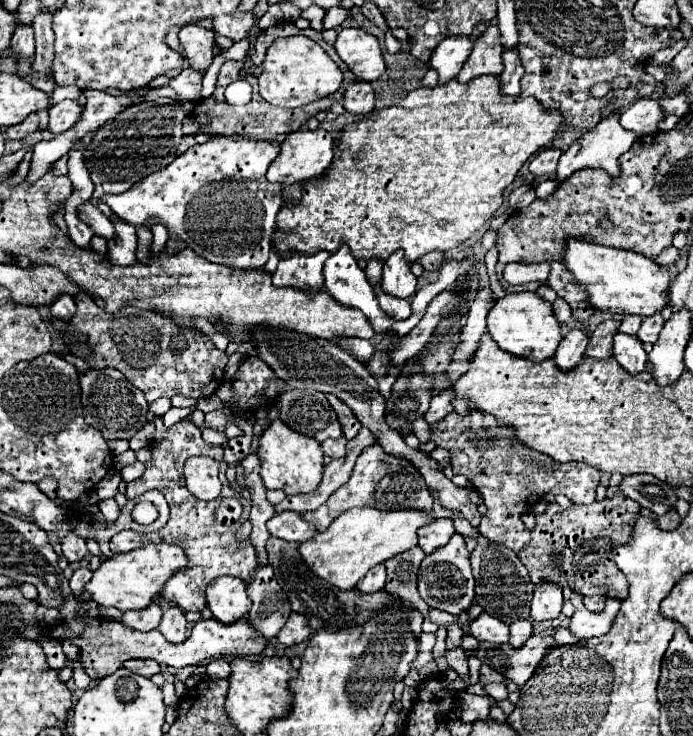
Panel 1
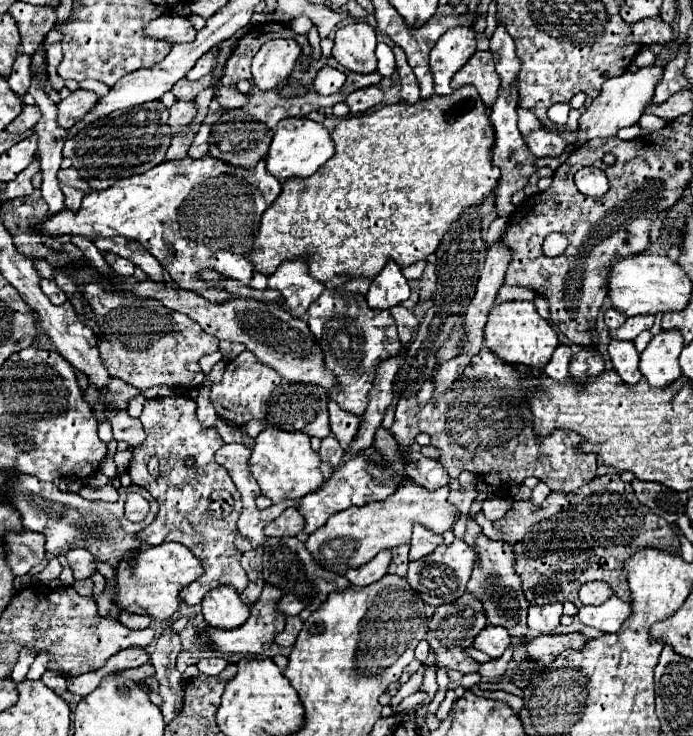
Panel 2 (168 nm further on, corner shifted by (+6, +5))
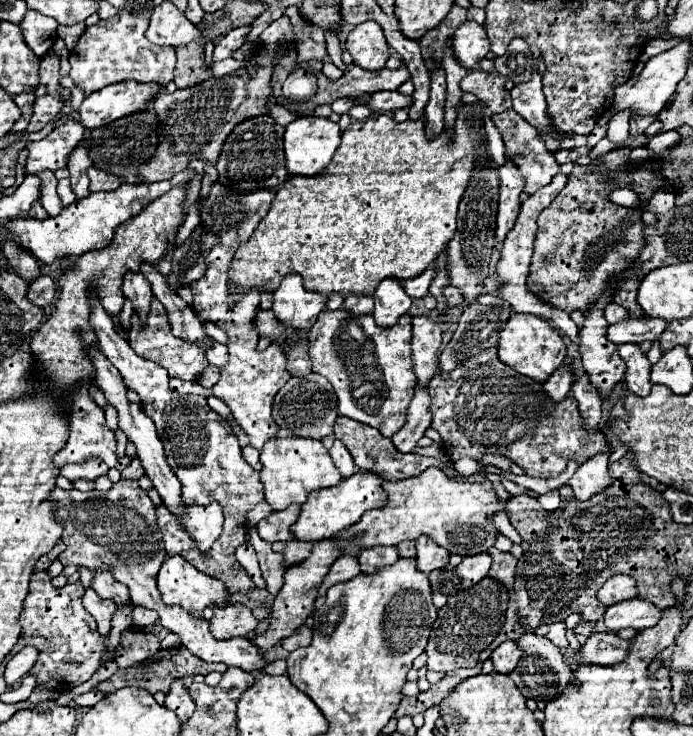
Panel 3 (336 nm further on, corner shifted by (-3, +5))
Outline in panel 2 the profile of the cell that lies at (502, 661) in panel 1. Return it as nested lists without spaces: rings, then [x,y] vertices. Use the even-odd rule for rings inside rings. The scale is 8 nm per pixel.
[[[567,633],[567,635],[541,635],[525,645],[529,659],[541,665],[549,665],[557,659],[565,649],[581,651],[587,643],[587,637],[581,633]]]

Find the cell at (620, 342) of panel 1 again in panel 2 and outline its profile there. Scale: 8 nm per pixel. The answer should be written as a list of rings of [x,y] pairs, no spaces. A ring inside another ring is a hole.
[[[611,341],[609,357],[613,361],[613,369],[621,375],[621,379],[627,385],[635,385],[635,381],[641,379],[641,373],[637,369],[639,353],[637,353],[633,341]]]

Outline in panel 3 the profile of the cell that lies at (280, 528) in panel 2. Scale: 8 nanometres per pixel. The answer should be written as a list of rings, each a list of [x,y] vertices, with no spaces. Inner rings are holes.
[[[290,505],[284,511],[274,511],[270,517],[262,519],[256,527],[262,539],[274,543],[274,541],[290,541],[294,539],[290,527],[300,515],[300,505]]]

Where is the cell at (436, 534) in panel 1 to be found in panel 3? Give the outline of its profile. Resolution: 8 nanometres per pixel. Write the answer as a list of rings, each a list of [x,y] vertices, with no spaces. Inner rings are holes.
[[[422,535],[416,541],[416,561],[418,561],[418,569],[422,573],[430,573],[434,569],[442,569],[448,565],[448,551],[442,549],[440,545],[436,545],[430,537]]]

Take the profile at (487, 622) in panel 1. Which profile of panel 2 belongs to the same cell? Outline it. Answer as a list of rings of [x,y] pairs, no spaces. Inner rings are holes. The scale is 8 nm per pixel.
[[[487,625],[473,641],[473,647],[487,653],[491,659],[499,659],[503,655],[503,651],[509,647],[511,639],[507,635],[507,629],[501,627],[493,627]]]

